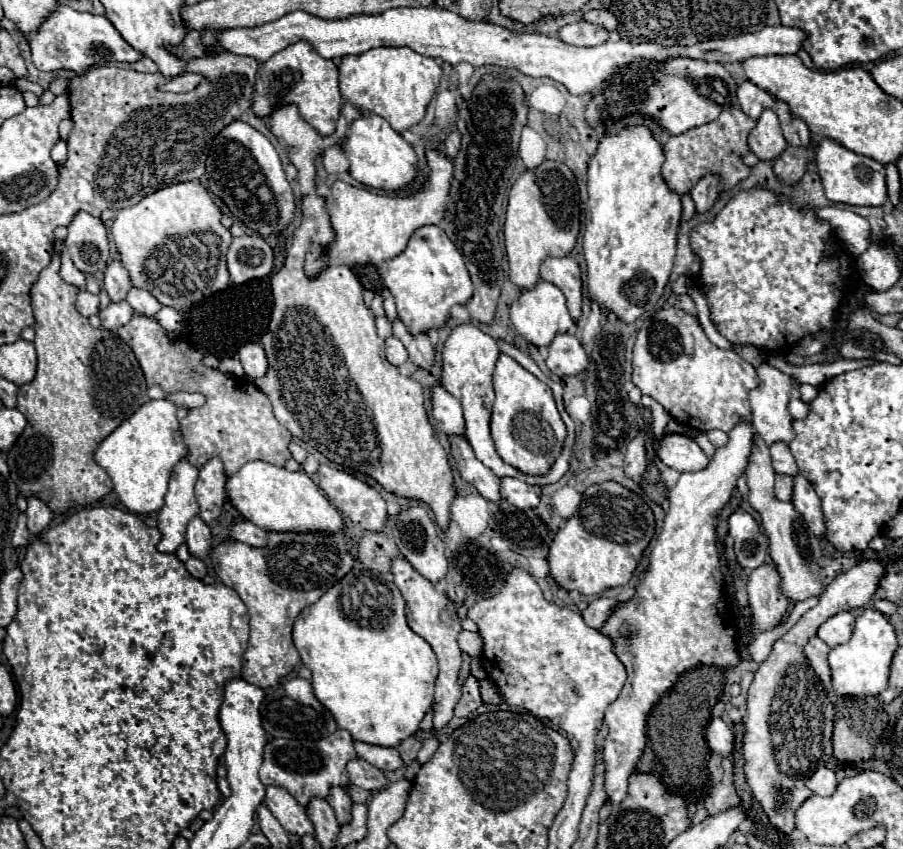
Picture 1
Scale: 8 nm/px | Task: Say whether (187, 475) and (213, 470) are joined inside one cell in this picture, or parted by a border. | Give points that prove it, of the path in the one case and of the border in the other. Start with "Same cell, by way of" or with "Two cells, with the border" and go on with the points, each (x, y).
Two cells, with the border (199, 515), (198, 500), (196, 495), (194, 495), (194, 489), (199, 477), (200, 469)

